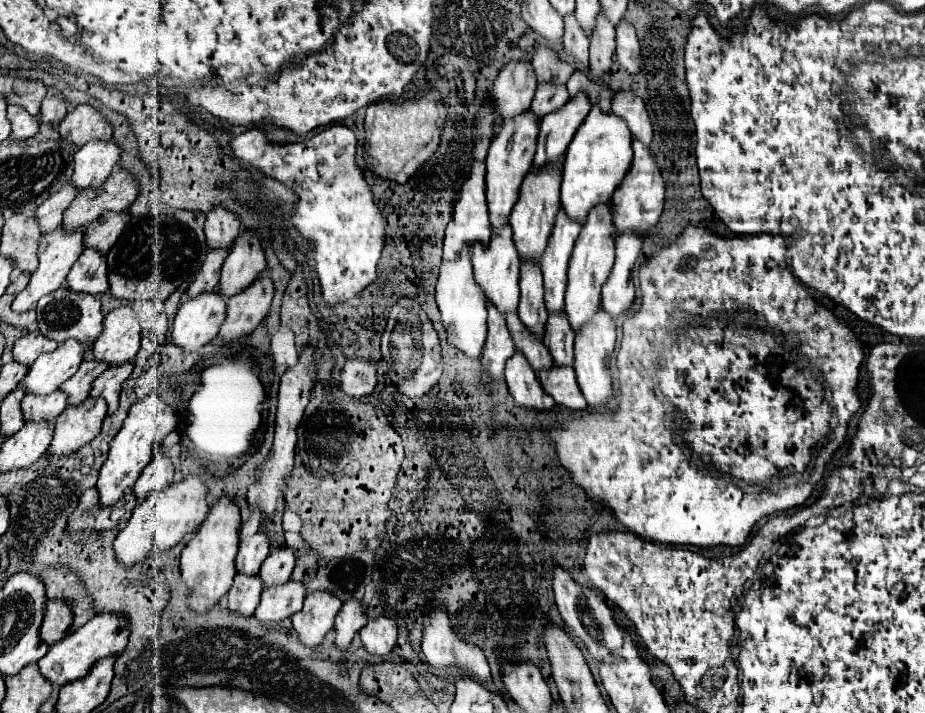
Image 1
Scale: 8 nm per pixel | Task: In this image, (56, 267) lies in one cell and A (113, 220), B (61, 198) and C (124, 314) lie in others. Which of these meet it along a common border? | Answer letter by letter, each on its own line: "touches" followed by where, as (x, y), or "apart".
A: touches (84, 237)
B: touches (52, 229)
C: apart

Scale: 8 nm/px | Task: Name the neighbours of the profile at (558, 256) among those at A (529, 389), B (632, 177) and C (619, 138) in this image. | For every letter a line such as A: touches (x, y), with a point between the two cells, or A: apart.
A: apart
B: apart
C: touches (570, 215)

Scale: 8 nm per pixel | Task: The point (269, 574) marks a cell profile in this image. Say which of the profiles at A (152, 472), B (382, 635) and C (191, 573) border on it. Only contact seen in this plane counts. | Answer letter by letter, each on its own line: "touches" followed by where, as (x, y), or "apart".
A: apart
B: apart
C: apart

